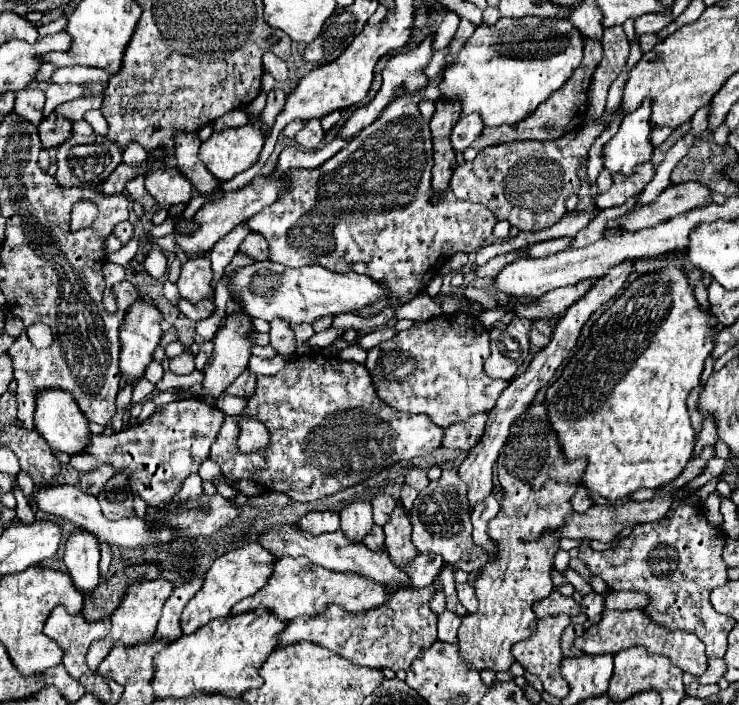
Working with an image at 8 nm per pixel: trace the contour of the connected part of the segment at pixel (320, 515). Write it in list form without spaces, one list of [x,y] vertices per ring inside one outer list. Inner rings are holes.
[[[326,510],[326,512],[308,512],[296,522],[296,528],[310,532],[310,534],[324,534],[324,532],[336,532],[340,528],[338,512]]]

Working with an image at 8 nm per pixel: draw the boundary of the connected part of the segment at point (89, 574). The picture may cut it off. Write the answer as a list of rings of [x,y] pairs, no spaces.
[[[74,530],[66,540],[64,564],[72,576],[76,590],[84,598],[90,598],[92,590],[100,582],[98,560],[100,560],[100,548],[96,536],[88,534],[86,530]]]

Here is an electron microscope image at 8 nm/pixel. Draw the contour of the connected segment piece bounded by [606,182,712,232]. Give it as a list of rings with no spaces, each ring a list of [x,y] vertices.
[[[684,182],[684,186],[668,186],[656,198],[656,202],[608,222],[606,228],[624,228],[628,232],[636,232],[708,204],[712,204],[712,190],[708,190],[708,186],[700,186],[700,182]]]

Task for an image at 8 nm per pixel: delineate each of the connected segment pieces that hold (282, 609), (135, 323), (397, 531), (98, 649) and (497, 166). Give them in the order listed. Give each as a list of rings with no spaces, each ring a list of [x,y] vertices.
[[[278,558],[274,562],[274,570],[266,586],[254,596],[238,602],[232,608],[232,614],[236,616],[248,610],[256,610],[262,604],[280,620],[292,620],[296,616],[318,616],[324,614],[330,604],[336,604],[348,612],[360,612],[360,610],[380,606],[390,592],[394,590],[384,590],[376,582],[370,582],[368,578],[362,578],[358,574],[338,574],[338,572],[324,570],[308,562],[308,558]]]
[[[140,300],[128,310],[120,326],[120,372],[130,386],[144,378],[144,370],[160,344],[160,318],[156,306]]]
[[[398,502],[396,510],[390,516],[388,526],[384,526],[386,548],[390,550],[390,558],[398,568],[404,568],[406,564],[410,564],[418,554],[416,546],[410,540],[410,532],[412,532],[412,526],[410,526],[408,514]]]
[[[146,580],[146,582],[138,582],[138,584],[132,584],[124,596],[124,600],[120,602],[120,606],[114,610],[114,614],[110,616],[110,632],[106,638],[94,642],[86,654],[86,664],[90,670],[96,670],[98,664],[106,658],[106,654],[118,644],[122,642],[124,646],[132,648],[132,646],[138,646],[142,642],[150,642],[152,636],[154,636],[154,630],[156,630],[156,624],[160,620],[160,612],[162,612],[162,606],[166,602],[166,598],[172,594],[172,584],[166,582],[166,580]]]
[[[602,120],[586,122],[582,128],[572,130],[560,140],[552,142],[504,142],[496,146],[488,146],[480,150],[480,154],[472,162],[460,164],[450,180],[450,190],[460,200],[470,200],[486,206],[494,212],[498,220],[508,220],[512,226],[516,226],[520,232],[540,232],[550,226],[554,226],[564,214],[564,202],[570,194],[576,194],[580,188],[580,180],[576,176],[576,168],[584,162],[588,156],[588,148],[596,140],[596,136],[604,130]]]

